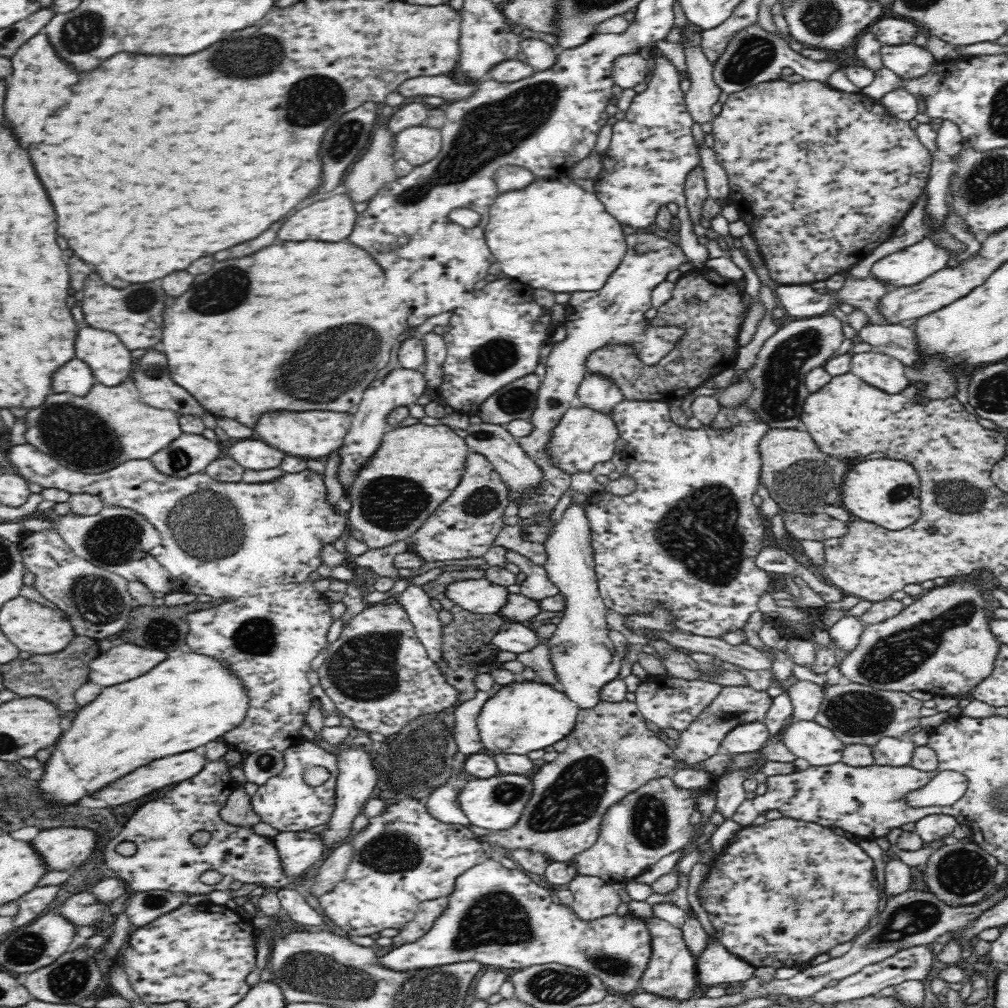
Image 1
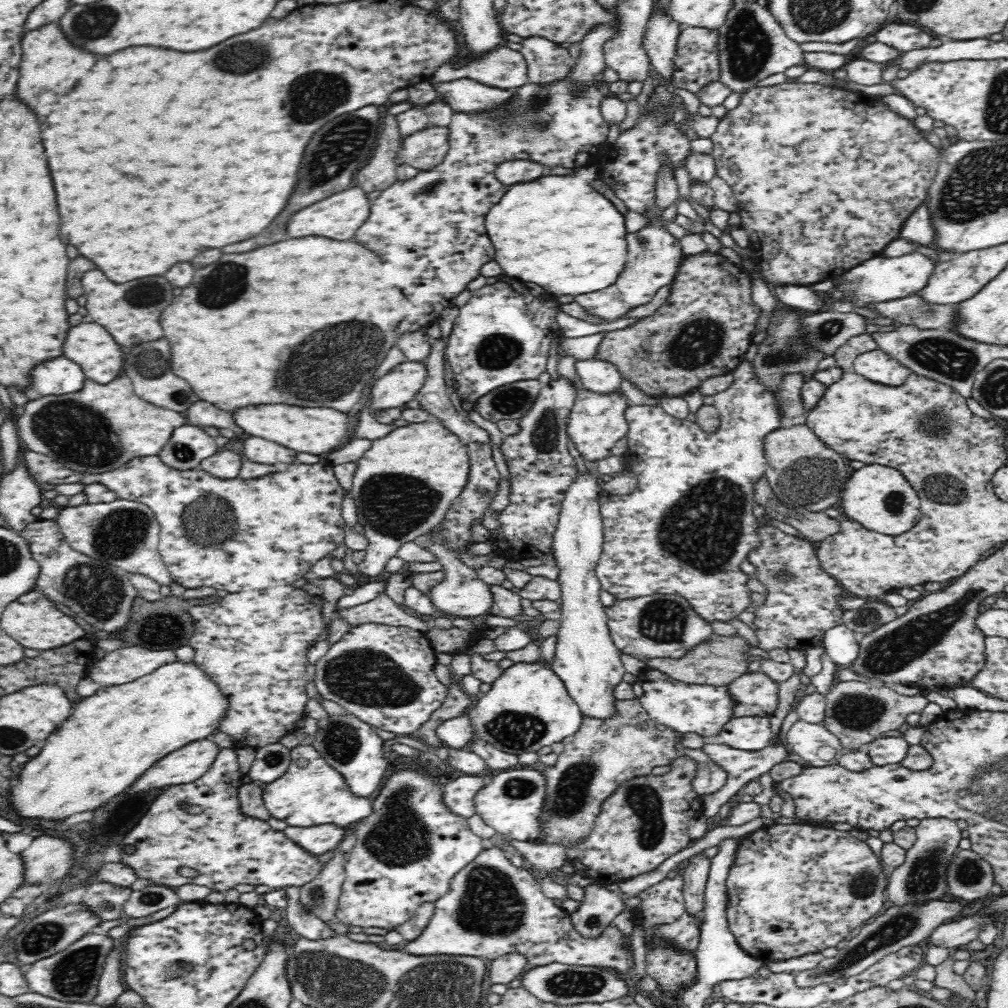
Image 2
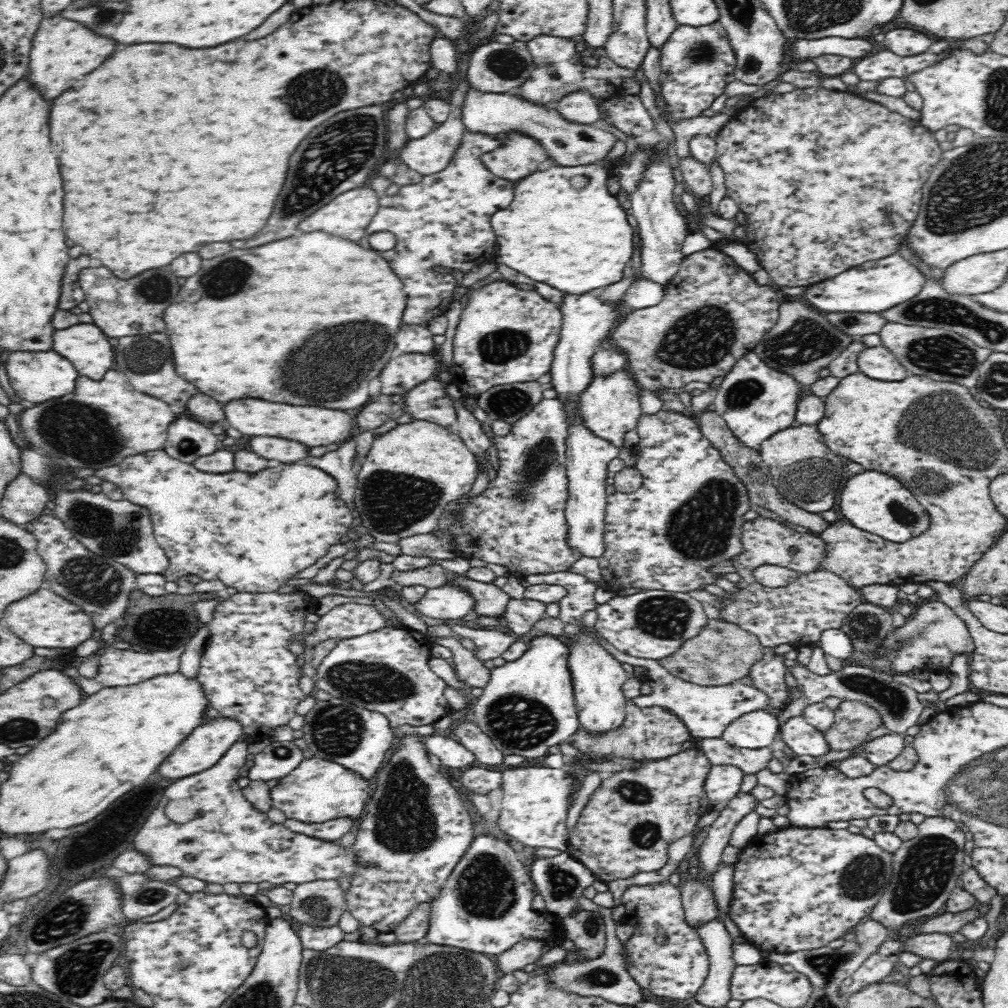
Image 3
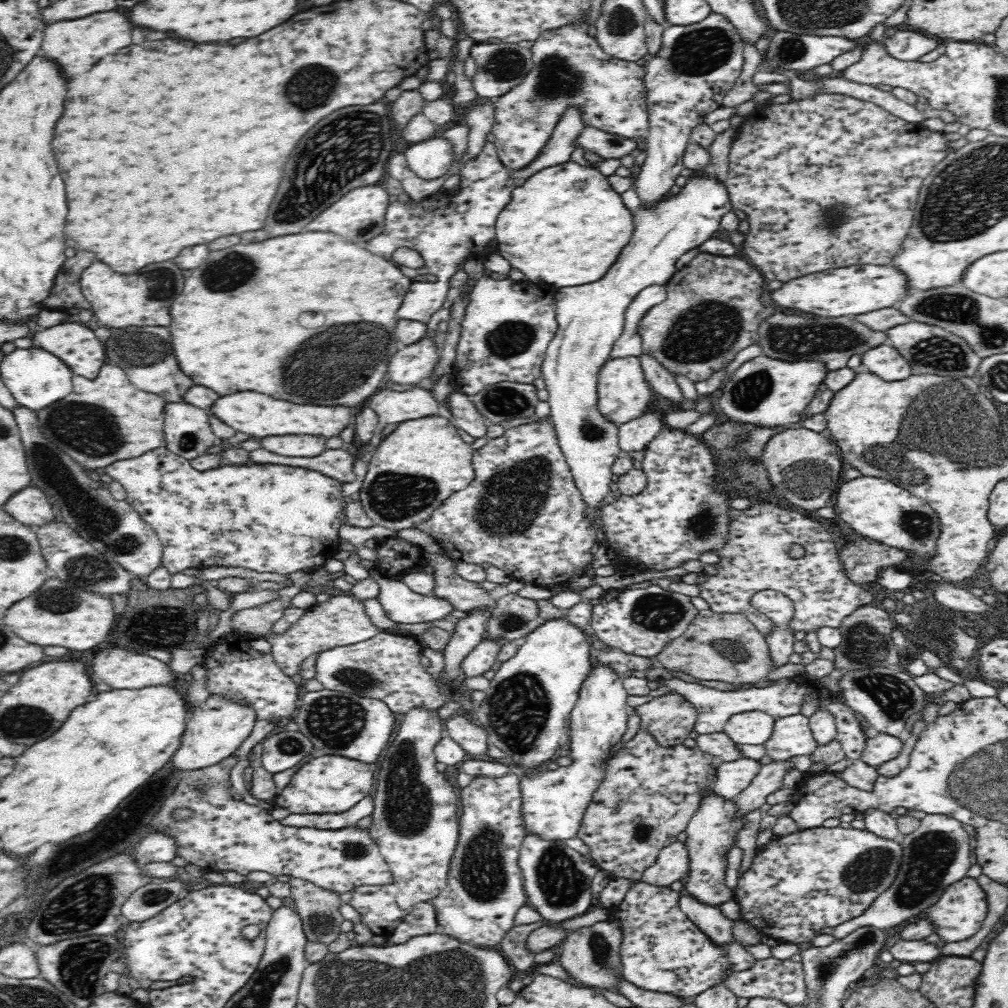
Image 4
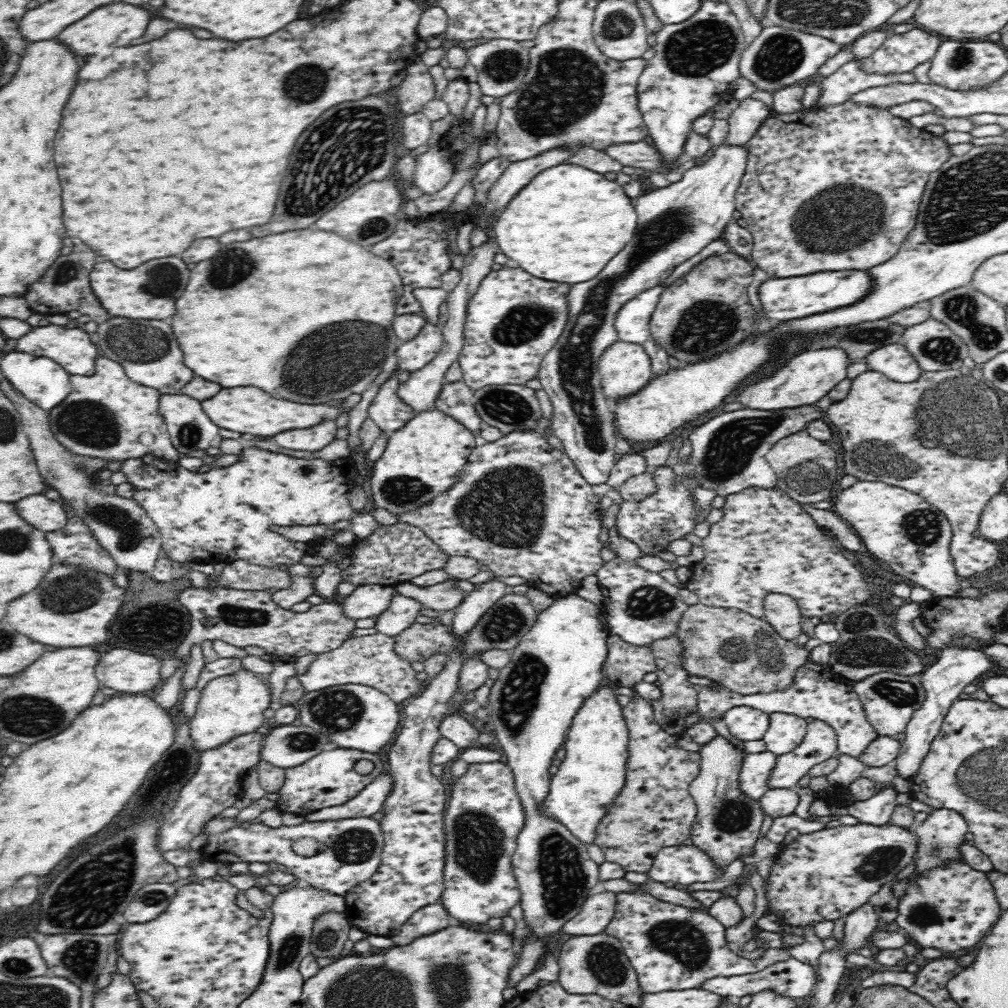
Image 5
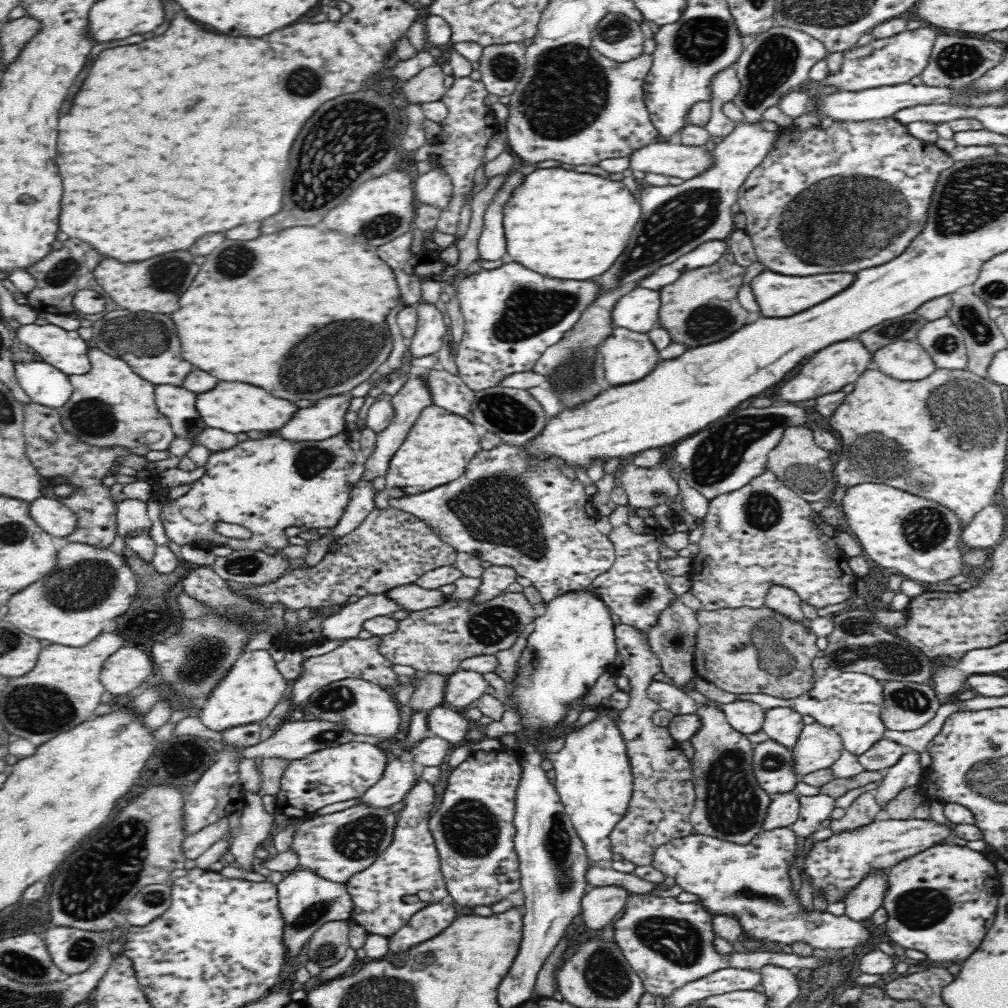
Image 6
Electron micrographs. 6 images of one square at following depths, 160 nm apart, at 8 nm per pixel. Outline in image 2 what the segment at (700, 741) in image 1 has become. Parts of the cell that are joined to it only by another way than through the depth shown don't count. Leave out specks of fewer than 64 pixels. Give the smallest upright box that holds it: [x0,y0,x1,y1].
[727,670,778,717]

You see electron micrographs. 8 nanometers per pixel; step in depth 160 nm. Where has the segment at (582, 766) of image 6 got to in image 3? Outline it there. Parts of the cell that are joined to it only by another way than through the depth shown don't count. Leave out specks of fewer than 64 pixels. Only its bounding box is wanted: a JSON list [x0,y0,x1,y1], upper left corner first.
[499,628,630,851]

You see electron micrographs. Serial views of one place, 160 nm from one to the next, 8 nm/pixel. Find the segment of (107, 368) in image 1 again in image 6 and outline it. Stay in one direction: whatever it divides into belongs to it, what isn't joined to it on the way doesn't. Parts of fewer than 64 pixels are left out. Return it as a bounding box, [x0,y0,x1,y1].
[14,323,90,375]

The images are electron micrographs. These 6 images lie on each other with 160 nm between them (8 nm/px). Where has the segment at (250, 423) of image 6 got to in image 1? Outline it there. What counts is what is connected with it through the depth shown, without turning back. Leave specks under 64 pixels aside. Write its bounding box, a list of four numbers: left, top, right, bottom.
[254,410,352,460]

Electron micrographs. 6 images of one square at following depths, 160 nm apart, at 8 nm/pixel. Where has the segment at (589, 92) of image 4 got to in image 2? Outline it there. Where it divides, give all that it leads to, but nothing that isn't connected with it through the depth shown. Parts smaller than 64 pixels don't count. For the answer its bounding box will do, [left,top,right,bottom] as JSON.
[494,36,577,187]

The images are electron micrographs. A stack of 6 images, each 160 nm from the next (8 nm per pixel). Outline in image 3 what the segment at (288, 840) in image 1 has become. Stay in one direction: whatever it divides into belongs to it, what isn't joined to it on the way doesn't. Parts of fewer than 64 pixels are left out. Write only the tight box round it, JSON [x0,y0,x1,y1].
[283,816,354,841]

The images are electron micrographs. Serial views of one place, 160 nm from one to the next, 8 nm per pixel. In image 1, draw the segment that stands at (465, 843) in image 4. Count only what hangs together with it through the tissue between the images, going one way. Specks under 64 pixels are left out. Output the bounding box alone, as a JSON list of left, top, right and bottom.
[379,854,652,996]

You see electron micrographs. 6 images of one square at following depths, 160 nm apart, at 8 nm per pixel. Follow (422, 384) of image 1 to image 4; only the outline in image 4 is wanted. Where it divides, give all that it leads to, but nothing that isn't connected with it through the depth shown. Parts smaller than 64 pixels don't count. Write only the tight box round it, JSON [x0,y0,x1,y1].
[386,333,438,387]

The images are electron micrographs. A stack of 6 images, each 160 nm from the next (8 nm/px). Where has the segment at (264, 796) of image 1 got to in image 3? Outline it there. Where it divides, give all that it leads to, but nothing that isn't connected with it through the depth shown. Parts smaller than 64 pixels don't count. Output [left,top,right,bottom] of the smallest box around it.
[271,757,370,822]

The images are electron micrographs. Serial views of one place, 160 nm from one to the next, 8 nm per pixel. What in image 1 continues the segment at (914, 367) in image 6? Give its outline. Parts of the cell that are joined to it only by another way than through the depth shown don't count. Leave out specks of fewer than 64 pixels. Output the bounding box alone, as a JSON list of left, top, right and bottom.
[850,352,910,392]

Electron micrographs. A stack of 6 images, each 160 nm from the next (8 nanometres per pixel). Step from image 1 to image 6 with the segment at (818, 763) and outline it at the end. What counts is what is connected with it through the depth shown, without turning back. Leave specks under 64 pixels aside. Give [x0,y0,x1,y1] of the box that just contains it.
[764,707,806,749]

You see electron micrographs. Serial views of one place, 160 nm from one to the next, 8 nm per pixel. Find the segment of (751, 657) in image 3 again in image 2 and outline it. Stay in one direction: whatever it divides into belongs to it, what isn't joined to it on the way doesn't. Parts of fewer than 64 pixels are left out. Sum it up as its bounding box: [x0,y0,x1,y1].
[646,633,754,686]

